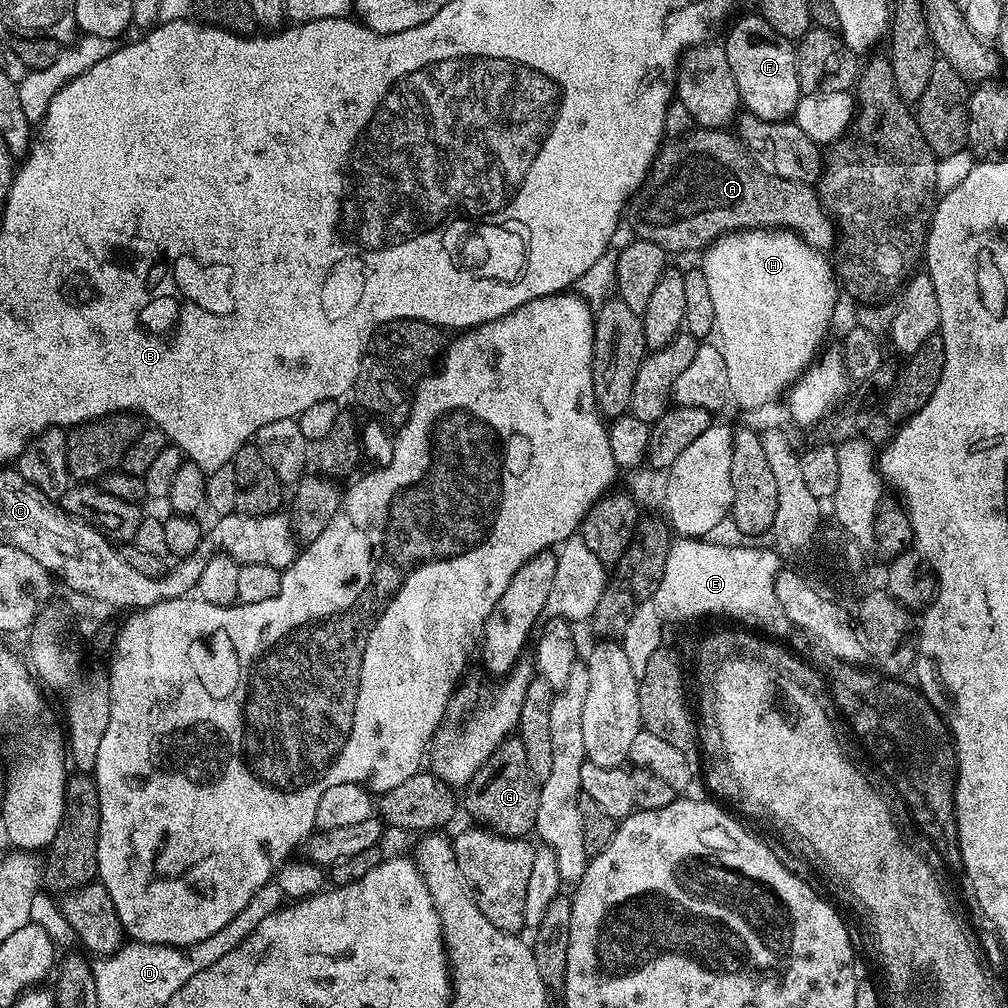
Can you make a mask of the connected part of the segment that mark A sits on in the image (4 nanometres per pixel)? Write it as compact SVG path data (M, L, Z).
M697 127L685 131L680 138L661 143L648 177L626 205L627 223L628 220L632 223L639 239L654 242L668 254L688 252L691 248L703 250L725 232L745 228L786 228L801 236L807 244L820 246L823 242L824 236L820 233L822 205L811 183L772 175L753 159L731 131Z

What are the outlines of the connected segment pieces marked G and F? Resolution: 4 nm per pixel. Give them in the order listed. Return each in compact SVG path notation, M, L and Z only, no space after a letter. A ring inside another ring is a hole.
M507 738L497 748L495 763L504 764L468 800L468 812L477 825L483 826L500 836L527 837L536 827L540 784L530 770L524 741Z
M759 14L753 16L744 16L732 29L728 32L728 37L722 40L724 49L726 50L726 58L730 58L730 70L734 70L734 82L738 82L738 94L740 95L740 103L747 111L754 113L758 118L763 120L788 120L795 113L798 102L802 95L800 91L800 83L798 82L798 66L796 65L796 50L793 41L787 40L782 34L778 34L778 30L774 30L774 26L770 26L770 22L766 22L764 17Z

